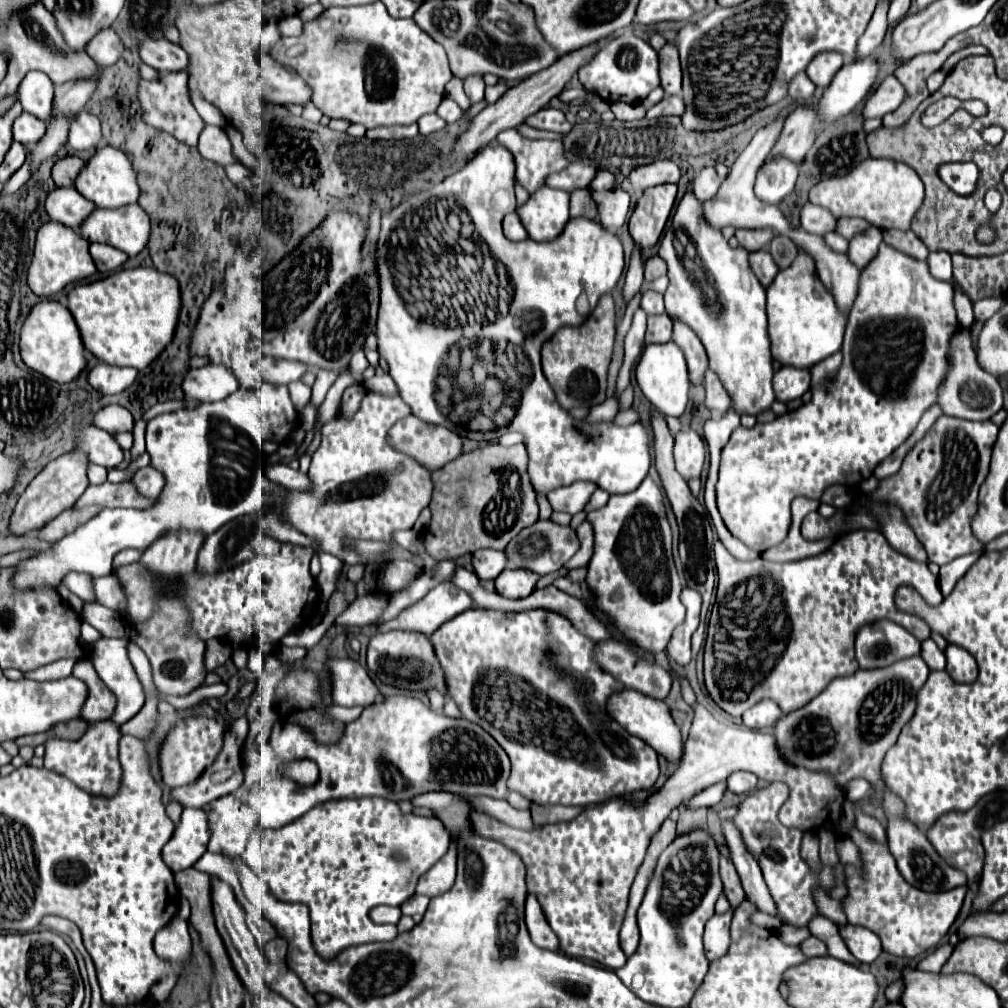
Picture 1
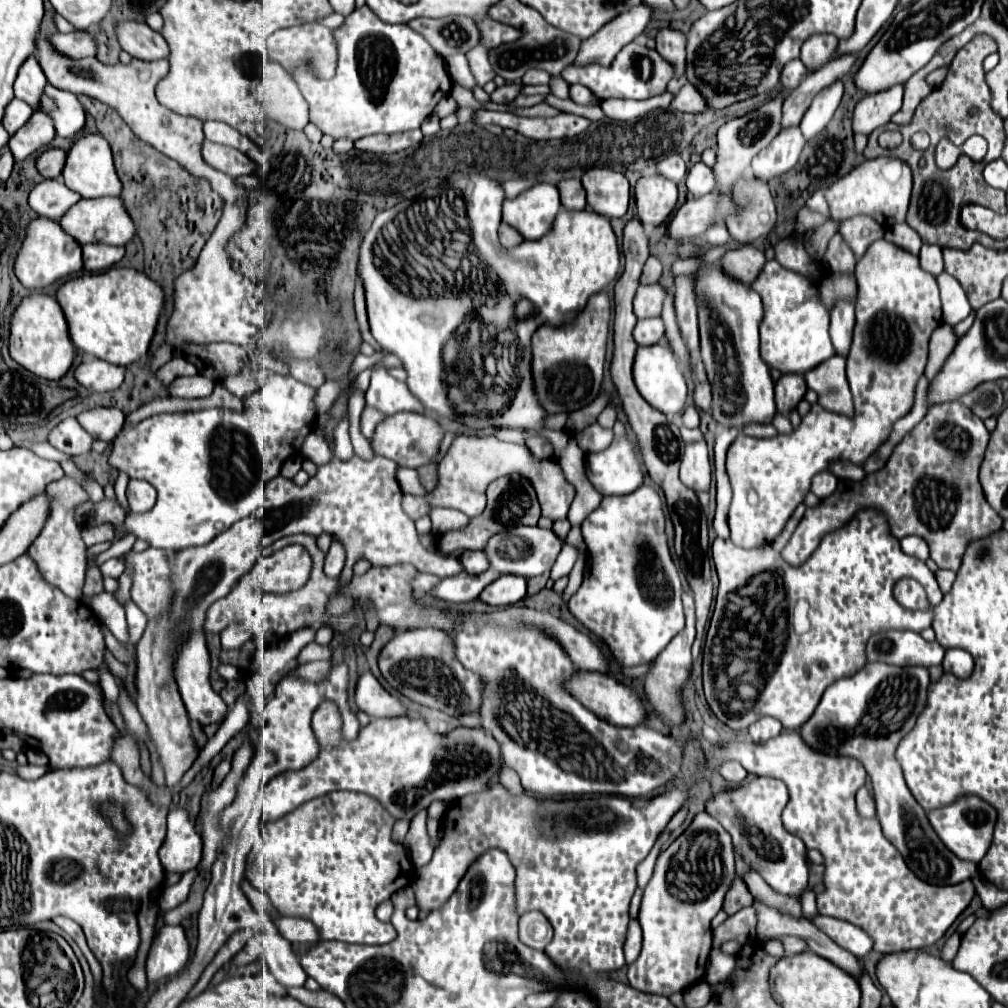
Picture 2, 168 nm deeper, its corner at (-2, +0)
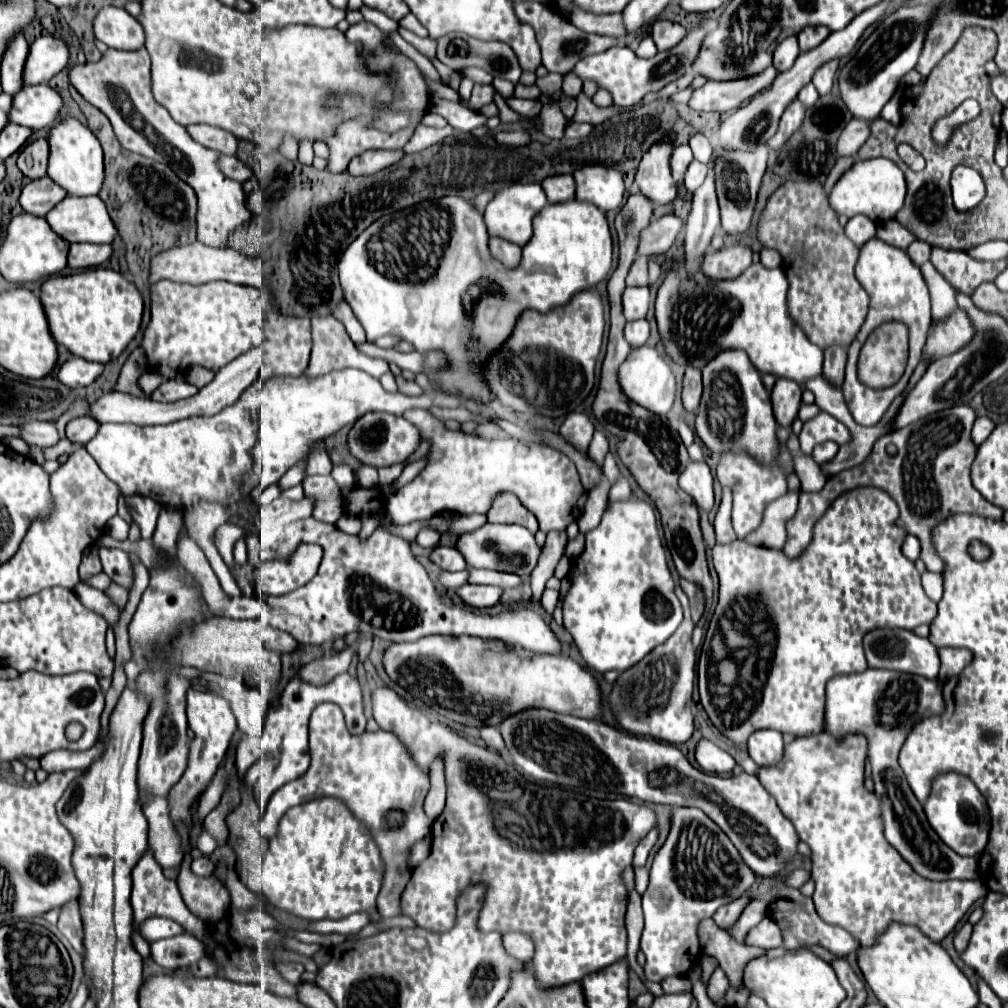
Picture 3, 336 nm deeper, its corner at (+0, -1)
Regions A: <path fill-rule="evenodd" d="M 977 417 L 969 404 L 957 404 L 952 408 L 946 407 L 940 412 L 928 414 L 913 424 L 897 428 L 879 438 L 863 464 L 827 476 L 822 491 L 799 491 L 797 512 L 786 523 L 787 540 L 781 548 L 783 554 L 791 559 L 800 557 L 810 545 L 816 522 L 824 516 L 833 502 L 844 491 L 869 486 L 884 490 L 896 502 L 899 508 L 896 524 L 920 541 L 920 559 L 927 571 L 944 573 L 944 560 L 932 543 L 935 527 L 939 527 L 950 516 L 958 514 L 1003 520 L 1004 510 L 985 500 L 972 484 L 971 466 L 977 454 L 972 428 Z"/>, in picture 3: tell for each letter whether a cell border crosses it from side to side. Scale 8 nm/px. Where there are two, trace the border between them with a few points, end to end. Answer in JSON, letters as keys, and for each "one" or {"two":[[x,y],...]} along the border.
{"A":"one"}

